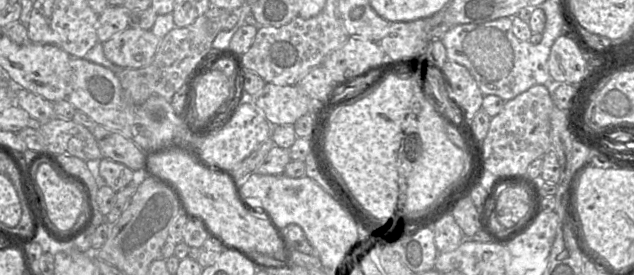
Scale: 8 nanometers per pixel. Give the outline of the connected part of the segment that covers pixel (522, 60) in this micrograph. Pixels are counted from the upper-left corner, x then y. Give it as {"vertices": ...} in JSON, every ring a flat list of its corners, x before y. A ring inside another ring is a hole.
{"vertices":[[503,17,483,23,457,25,440,39,447,59,466,67,484,96,495,95,504,101,515,98,534,85,550,84,548,58,554,39,548,37,549,22,538,44,518,39,512,31,512,24,511,17]]}

